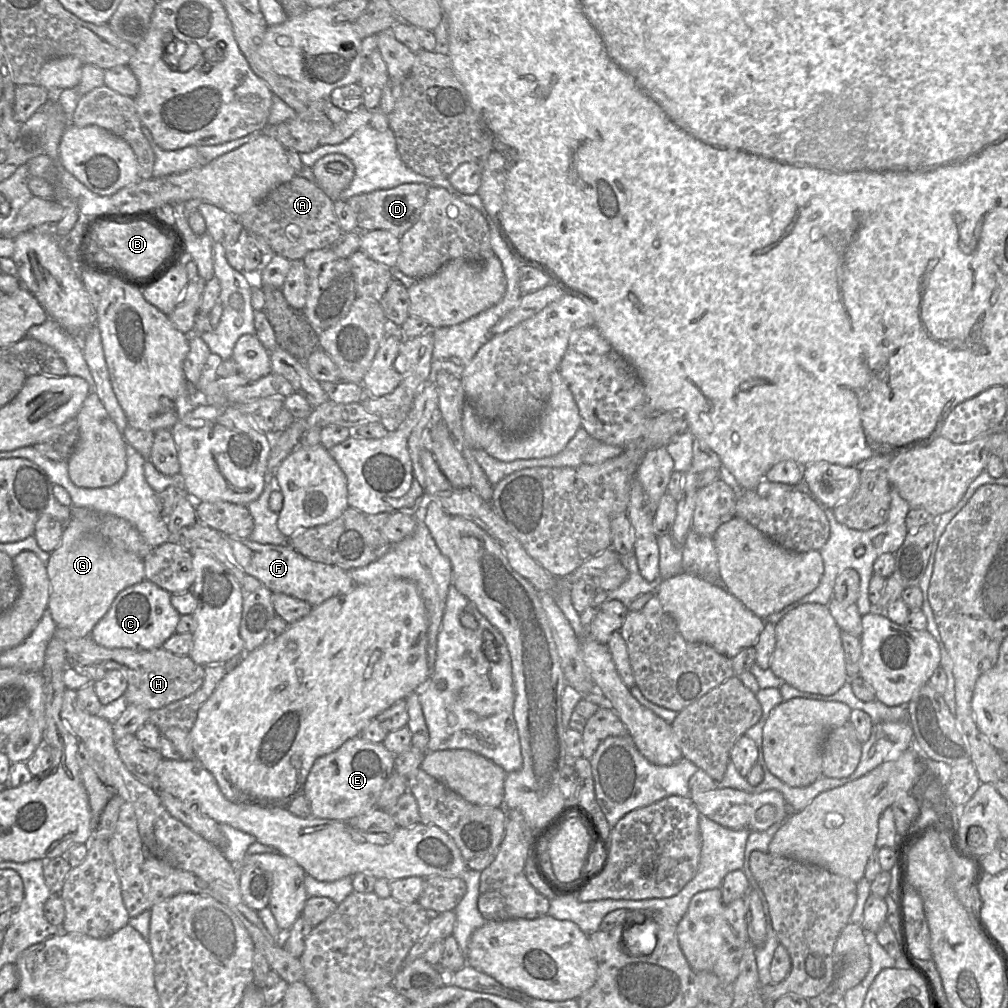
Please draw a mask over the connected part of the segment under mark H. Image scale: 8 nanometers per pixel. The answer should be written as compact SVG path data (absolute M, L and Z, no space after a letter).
M56 627L54 636L63 643L67 657L69 657L74 665L81 664L84 666L100 666L105 670L120 671L128 683L127 689L123 695L128 705L142 706L151 711L157 710L192 695L203 684L205 674L204 666L195 663L188 655L176 655L162 647L151 650L104 648L97 645L90 636L78 637L69 629L61 627Z

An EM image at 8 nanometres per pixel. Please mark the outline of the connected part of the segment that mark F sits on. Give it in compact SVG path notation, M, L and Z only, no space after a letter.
M227 536L234 558L247 575L258 579L272 593L283 593L306 601L311 607L328 598L343 595L355 586L349 573L341 567L311 560L289 545L261 544L249 538Z

